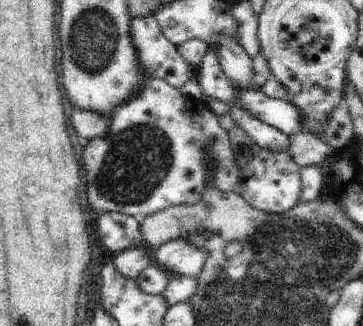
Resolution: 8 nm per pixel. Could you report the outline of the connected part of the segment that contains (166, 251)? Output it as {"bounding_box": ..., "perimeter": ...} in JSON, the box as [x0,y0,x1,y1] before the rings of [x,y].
{"bounding_box":[152,239,206,279],"perimeter":[[[173,239],[157,249],[152,261],[160,271],[165,271],[171,277],[185,275],[197,279],[204,267],[206,255],[203,248],[197,248],[185,239]]]}

